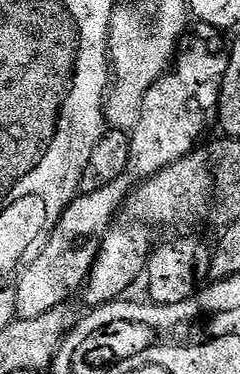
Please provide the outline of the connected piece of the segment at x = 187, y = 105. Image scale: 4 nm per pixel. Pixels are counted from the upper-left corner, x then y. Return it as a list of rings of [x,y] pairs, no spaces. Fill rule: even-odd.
[[[206,45],[183,48],[178,53],[169,72],[147,91],[137,113],[133,122],[135,134],[129,140],[130,152],[125,172],[103,189],[78,195],[71,202],[58,225],[45,238],[46,246],[39,251],[38,258],[27,267],[26,274],[19,279],[19,295],[17,293],[16,301],[20,306],[21,320],[31,321],[53,309],[65,306],[65,301],[77,289],[79,292],[83,288],[99,247],[97,240],[86,240],[94,236],[97,238],[111,228],[110,220],[113,219],[114,212],[121,207],[122,200],[129,193],[131,196],[135,186],[194,152],[199,144],[198,136],[202,133],[202,105],[198,102],[198,85],[204,84],[205,81],[217,82],[223,73],[224,61]]]

